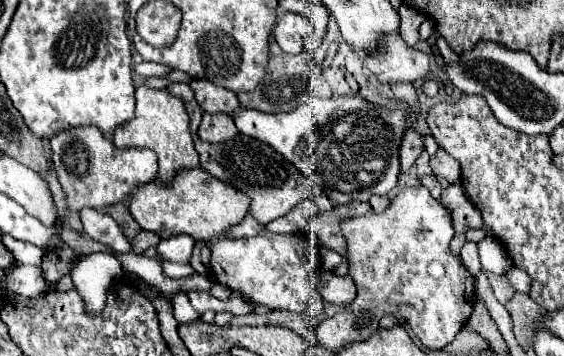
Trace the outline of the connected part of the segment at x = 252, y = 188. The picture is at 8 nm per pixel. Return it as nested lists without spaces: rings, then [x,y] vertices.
[[[173,83],[169,87],[173,95],[183,97],[183,103],[189,113],[189,129],[195,143],[195,149],[199,153],[199,165],[219,181],[229,183],[235,189],[241,189],[251,199],[249,215],[253,215],[259,223],[269,223],[273,219],[283,217],[289,209],[293,209],[301,199],[309,197],[313,193],[313,183],[309,177],[305,177],[297,167],[293,167],[289,161],[285,161],[279,153],[275,153],[269,145],[263,145],[261,141],[255,141],[253,137],[243,137],[241,133],[235,139],[223,141],[223,143],[205,143],[197,137],[197,125],[199,125],[199,105],[193,97],[193,91],[187,83]]]

